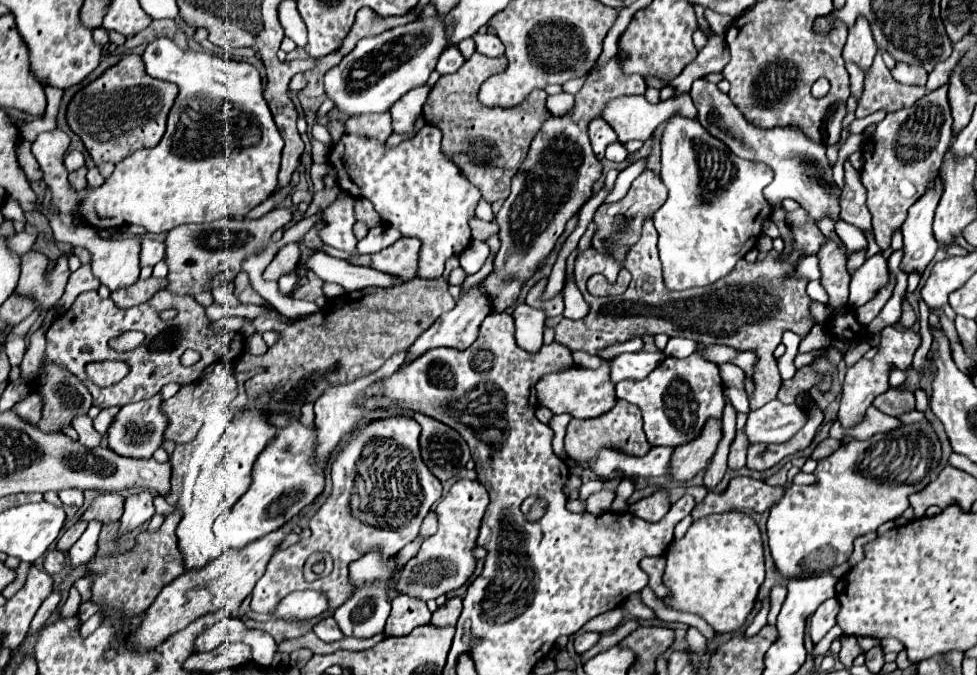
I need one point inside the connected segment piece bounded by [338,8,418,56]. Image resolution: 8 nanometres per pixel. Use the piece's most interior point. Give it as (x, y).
(368, 23)

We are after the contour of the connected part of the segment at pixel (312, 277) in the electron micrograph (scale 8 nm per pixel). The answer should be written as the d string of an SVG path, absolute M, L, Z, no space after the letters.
M306 272L302 284L298 284L294 290L294 298L314 302L320 296L324 296L324 280L318 280L318 276L314 272Z

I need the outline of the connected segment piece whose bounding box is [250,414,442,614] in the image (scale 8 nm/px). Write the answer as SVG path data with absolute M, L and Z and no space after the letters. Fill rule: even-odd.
M404 414L372 420L352 432L342 450L336 454L332 494L310 518L312 536L272 556L266 574L252 590L252 612L268 614L290 592L308 588L324 592L328 596L330 610L336 610L352 592L348 584L348 564L352 560L360 558L378 544L384 544L384 556L392 556L420 534L424 516L442 496L442 484L424 466L418 448L418 436L420 426L414 418ZM320 550L332 554L334 570L328 576L306 582L302 576L304 562L310 554Z

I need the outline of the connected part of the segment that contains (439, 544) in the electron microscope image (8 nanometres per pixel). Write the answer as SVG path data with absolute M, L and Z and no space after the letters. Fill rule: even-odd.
M458 480L446 498L442 498L436 506L438 512L438 532L430 536L420 552L408 560L404 570L396 576L396 588L408 596L418 596L422 600L438 598L440 594L448 594L450 590L460 588L474 572L476 558L472 556L472 548L476 546L476 536L480 530L480 520L488 506L488 492L476 480ZM438 562L440 566L424 566Z

